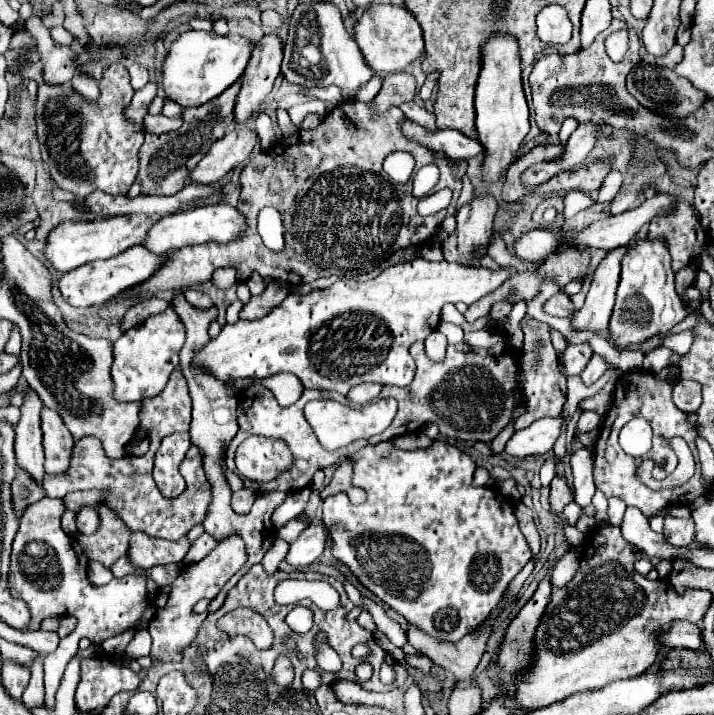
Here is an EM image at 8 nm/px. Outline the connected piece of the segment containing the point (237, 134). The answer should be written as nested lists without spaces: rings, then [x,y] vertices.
[[[238,126],[224,138],[216,140],[208,154],[198,162],[196,170],[188,174],[188,182],[214,184],[222,180],[234,166],[246,162],[256,144],[256,134],[246,126]]]

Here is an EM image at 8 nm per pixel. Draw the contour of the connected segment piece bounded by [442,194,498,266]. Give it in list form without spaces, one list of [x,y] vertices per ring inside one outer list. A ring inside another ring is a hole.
[[[490,194],[474,196],[458,214],[456,214],[456,230],[450,234],[448,240],[442,242],[444,260],[448,262],[460,262],[474,266],[476,260],[472,260],[472,248],[484,246],[488,238],[492,236],[492,220],[498,206],[496,200]]]

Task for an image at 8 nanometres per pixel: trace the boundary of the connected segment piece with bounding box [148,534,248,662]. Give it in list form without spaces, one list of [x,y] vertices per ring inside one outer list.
[[[230,534],[218,548],[214,548],[206,558],[202,558],[198,564],[188,564],[176,580],[162,590],[154,598],[154,608],[156,616],[148,624],[148,632],[152,636],[152,652],[150,658],[156,662],[180,662],[182,660],[182,648],[186,648],[194,638],[204,622],[204,616],[198,616],[194,612],[194,604],[200,598],[214,598],[220,588],[244,566],[246,560],[246,550],[244,550],[244,540],[240,534]]]

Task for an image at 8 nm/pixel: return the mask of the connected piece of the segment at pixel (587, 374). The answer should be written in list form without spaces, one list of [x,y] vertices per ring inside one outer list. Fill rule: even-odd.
[[[594,354],[580,376],[582,376],[582,380],[584,380],[586,386],[592,386],[606,370],[608,370],[608,362],[600,354]]]

